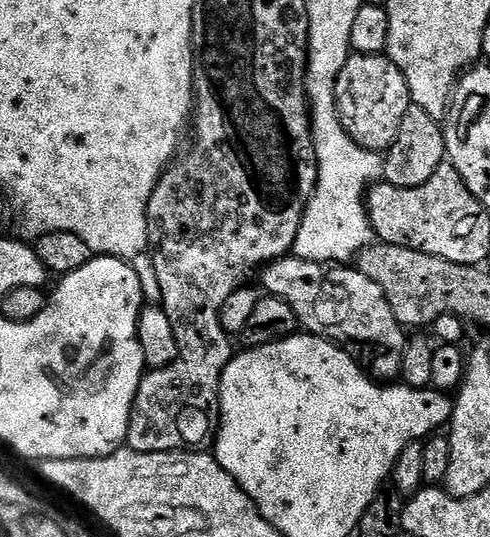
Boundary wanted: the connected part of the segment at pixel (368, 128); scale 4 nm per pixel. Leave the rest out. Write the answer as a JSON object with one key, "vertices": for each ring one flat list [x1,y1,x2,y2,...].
{"vertices":[[351,54,344,69,340,69,340,77,336,81,338,116,348,137,352,137,352,141,365,151,389,151,392,141,396,141,396,133,400,133,404,113,408,113,411,105,408,81,404,81,404,73,396,69,389,55]]}

